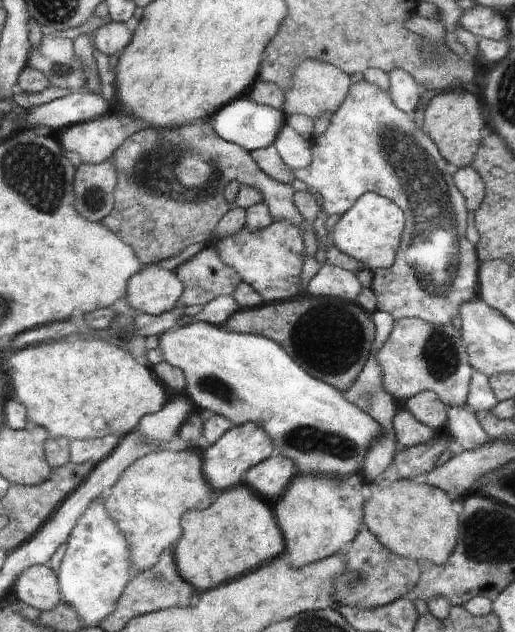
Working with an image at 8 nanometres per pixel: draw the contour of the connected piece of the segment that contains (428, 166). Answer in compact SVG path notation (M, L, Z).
M362 79L351 84L342 106L333 112L330 125L323 134L311 140L313 157L307 167L292 169L297 185L310 190L318 198L324 212L344 215L367 192L395 201L408 212L408 228L404 227L404 244L400 243L400 260L390 268L373 271L371 289L376 297L376 310L386 311L394 320L419 318L433 325L446 326L459 314L460 306L478 296L479 255L467 238L468 209L466 199L455 185L452 166L439 151L431 136L414 122L413 114L400 110L389 91Z

